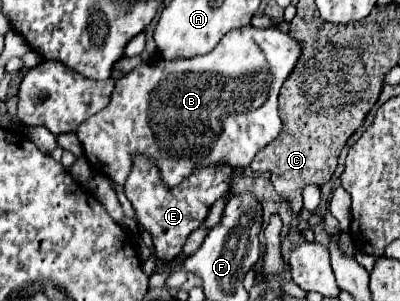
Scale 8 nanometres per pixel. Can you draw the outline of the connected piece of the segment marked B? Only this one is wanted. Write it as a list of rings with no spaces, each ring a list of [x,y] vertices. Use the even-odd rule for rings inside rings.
[[[246,26],[234,32],[228,32],[218,46],[194,58],[178,58],[170,62],[152,62],[142,64],[116,80],[116,88],[110,96],[106,108],[98,114],[86,118],[76,134],[82,142],[86,160],[100,168],[100,172],[110,178],[112,182],[124,186],[130,170],[134,166],[134,156],[142,152],[142,156],[150,156],[154,166],[160,172],[160,180],[166,188],[180,186],[186,176],[194,170],[208,168],[208,166],[230,166],[230,168],[244,168],[262,150],[270,144],[280,132],[280,116],[278,116],[278,90],[294,68],[298,60],[300,46],[290,36],[284,34],[280,28],[254,28]],[[170,76],[180,76],[176,84],[170,82]]]

